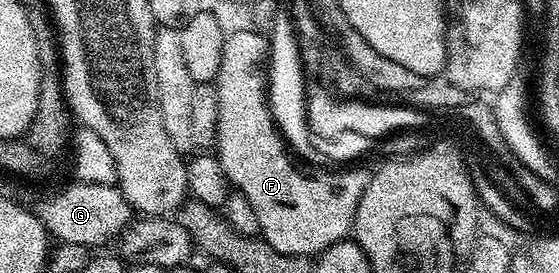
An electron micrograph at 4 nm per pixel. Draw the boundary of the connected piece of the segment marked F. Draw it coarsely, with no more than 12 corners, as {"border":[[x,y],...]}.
{"border":[[229,30],[214,154],[279,253],[353,234],[372,171],[308,172],[268,104],[269,36]]}

